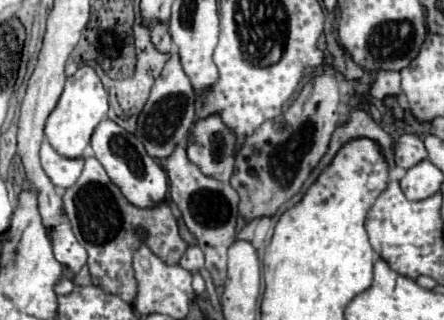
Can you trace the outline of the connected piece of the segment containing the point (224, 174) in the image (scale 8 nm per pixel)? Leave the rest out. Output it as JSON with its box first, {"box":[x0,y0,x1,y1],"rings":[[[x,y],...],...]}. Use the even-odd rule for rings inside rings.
{"box":[187,113,237,183],"rings":[[[217,113],[195,119],[191,129],[191,145],[187,145],[187,157],[207,177],[221,183],[229,183],[235,169],[235,147],[237,135],[227,127]]]}

